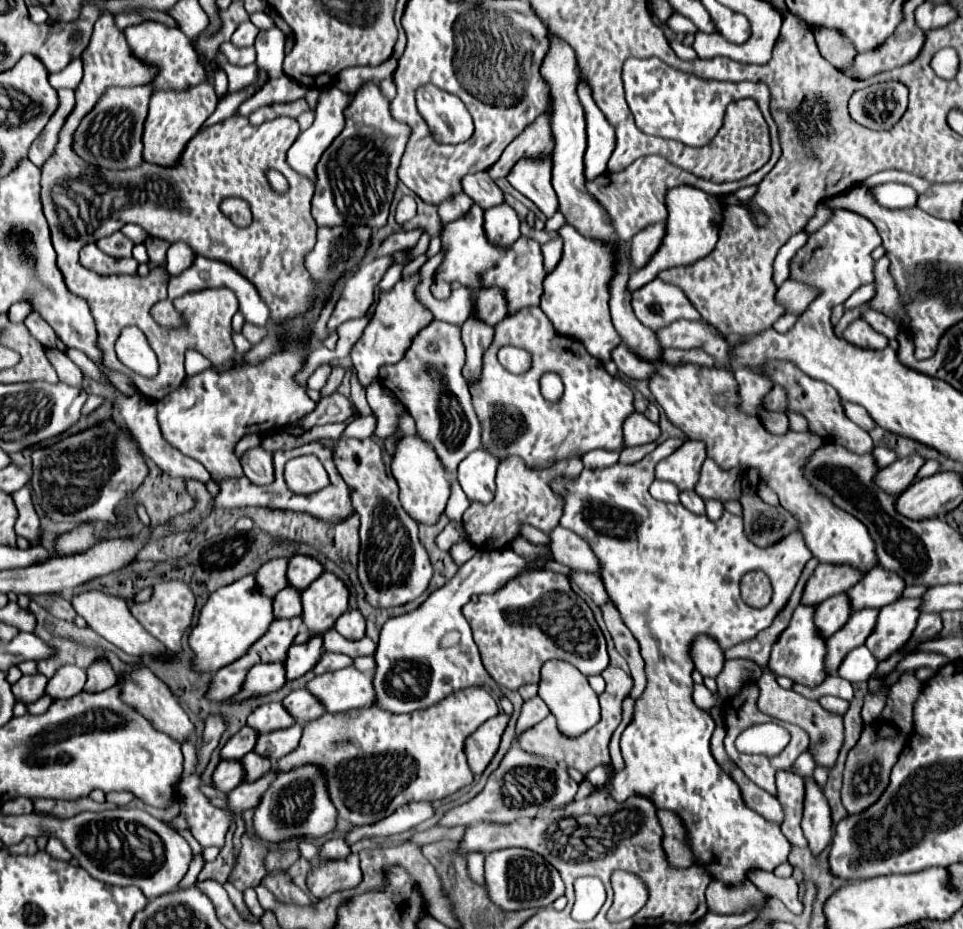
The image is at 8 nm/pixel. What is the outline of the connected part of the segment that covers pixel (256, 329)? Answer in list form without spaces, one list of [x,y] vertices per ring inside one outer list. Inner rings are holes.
[[[244,324],[244,328],[242,328],[242,334],[252,342],[252,344],[258,344],[264,336],[266,336],[266,326],[254,326],[254,324]]]

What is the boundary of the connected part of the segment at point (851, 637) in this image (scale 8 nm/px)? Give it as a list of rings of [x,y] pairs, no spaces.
[[[872,608],[858,610],[848,618],[848,622],[836,634],[832,634],[826,640],[826,660],[824,662],[826,662],[828,674],[836,674],[840,664],[848,656],[848,652],[864,644],[864,640],[874,628],[876,616],[878,616],[878,610],[872,610]]]

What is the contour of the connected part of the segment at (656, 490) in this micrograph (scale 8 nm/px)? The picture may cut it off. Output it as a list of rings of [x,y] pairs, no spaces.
[[[654,480],[652,486],[650,486],[650,494],[652,494],[656,500],[676,504],[676,502],[678,502],[678,496],[680,496],[680,490],[678,490],[678,486],[672,484],[672,482]]]

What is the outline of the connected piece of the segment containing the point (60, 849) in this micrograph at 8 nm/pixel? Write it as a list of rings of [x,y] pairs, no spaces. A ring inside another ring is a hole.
[[[50,838],[46,848],[44,848],[48,854],[52,854],[52,858],[62,858],[62,860],[70,860],[72,856],[68,854],[68,850],[64,850],[64,846],[56,840],[56,838]]]

